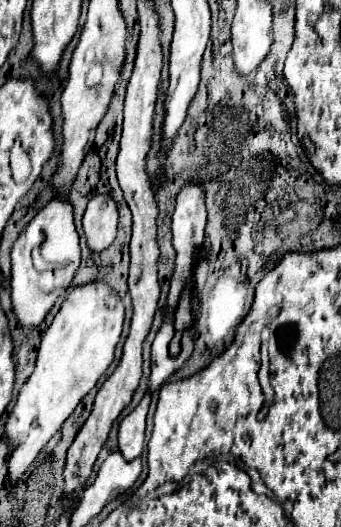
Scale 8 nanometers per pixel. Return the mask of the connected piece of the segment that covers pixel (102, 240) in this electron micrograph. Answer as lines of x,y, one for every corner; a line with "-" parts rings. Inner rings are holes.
92,197
88,201
82,225
86,227
86,241
92,251
104,251
110,247
118,233
118,209
112,197

